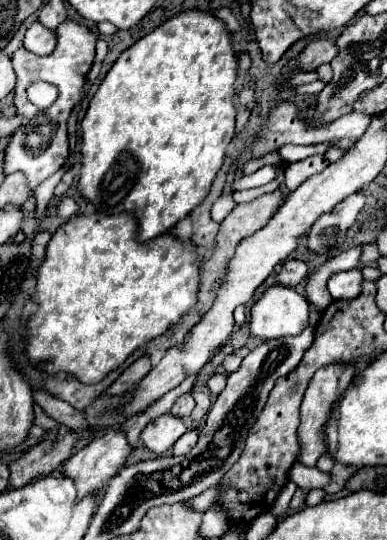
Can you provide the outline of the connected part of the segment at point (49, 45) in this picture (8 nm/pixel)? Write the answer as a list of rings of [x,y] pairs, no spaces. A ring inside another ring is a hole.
[[[34,21],[28,29],[26,29],[26,37],[24,37],[24,47],[36,55],[50,55],[54,51],[56,45],[56,33],[46,29],[44,25],[40,25],[38,21]]]

